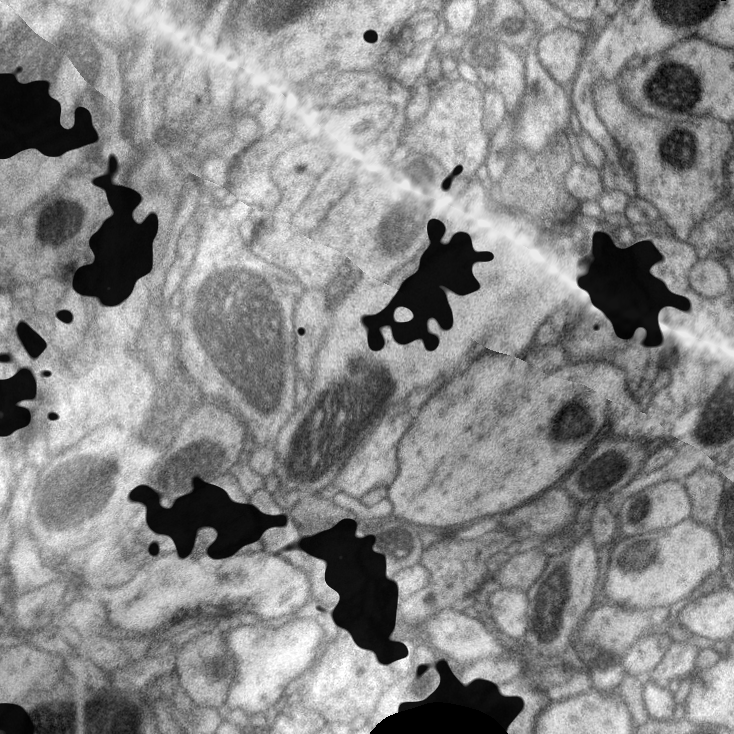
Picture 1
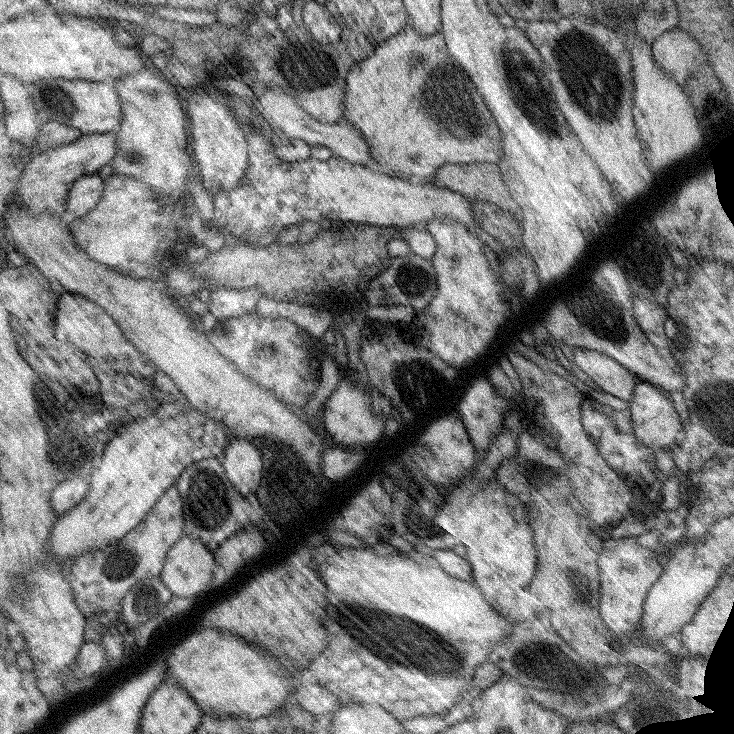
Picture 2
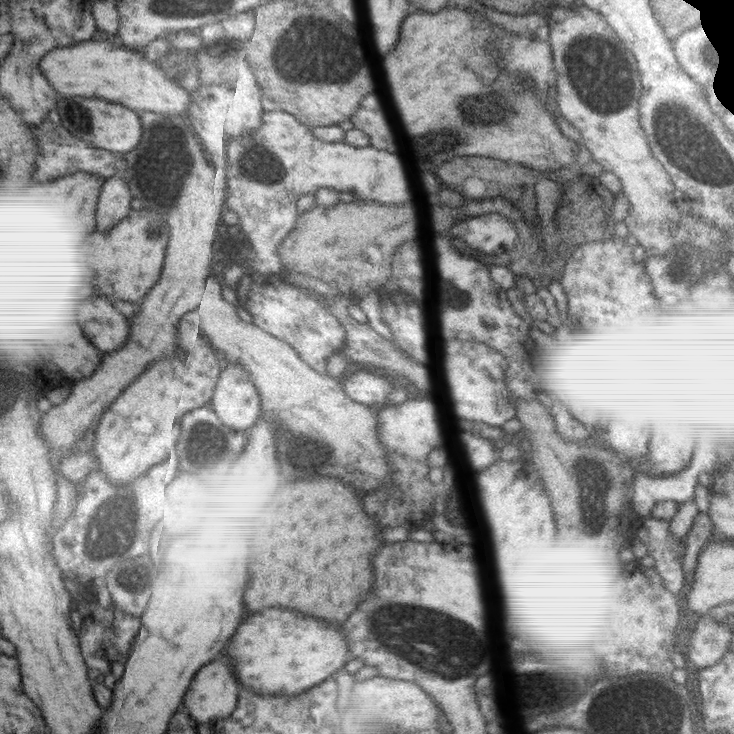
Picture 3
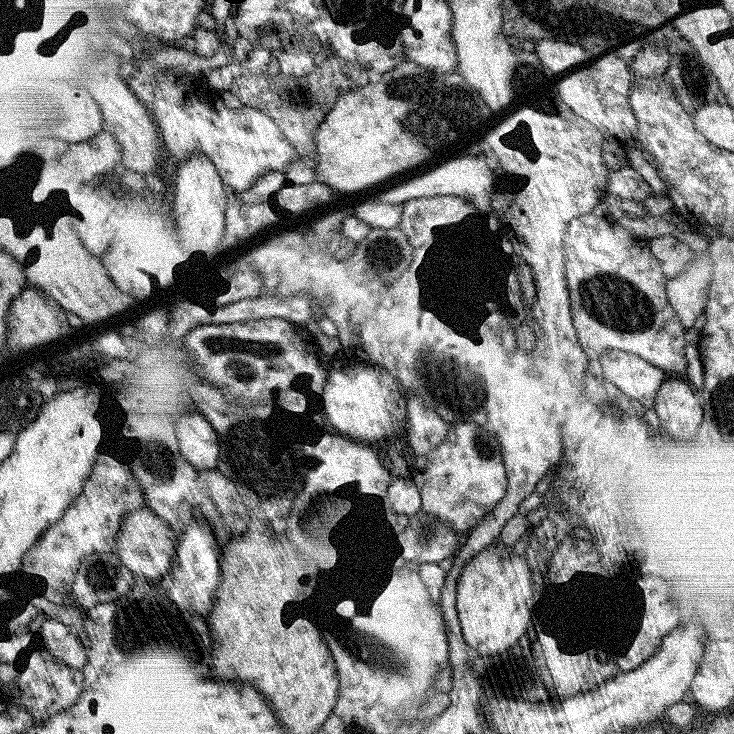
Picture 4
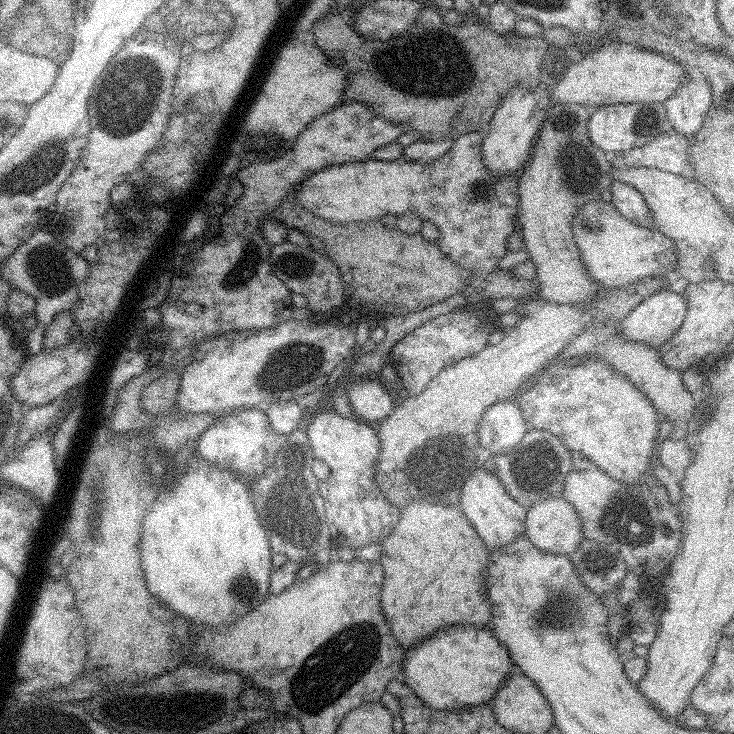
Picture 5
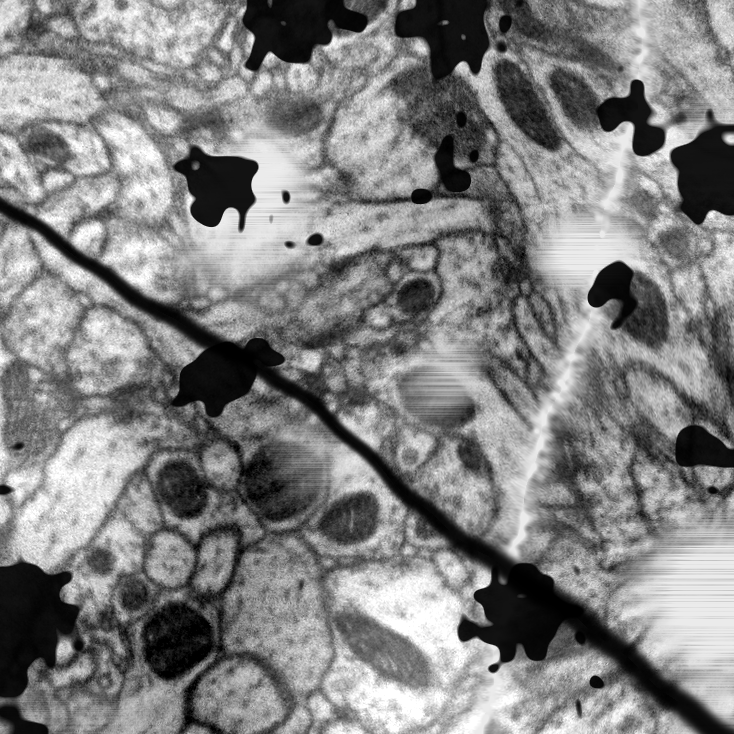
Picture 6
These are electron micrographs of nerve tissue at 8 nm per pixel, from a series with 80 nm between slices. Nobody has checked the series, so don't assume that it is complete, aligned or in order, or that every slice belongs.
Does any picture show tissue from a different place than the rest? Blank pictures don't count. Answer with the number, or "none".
1

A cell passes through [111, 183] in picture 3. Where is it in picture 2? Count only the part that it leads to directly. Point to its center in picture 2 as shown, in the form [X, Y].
[85, 193]

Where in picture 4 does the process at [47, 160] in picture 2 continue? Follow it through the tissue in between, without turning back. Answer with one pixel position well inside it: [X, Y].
[86, 161]

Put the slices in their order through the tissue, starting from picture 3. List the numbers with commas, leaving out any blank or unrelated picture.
3, 5, 2, 6, 4

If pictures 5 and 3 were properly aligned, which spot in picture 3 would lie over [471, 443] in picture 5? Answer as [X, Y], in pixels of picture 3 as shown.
[263, 423]

